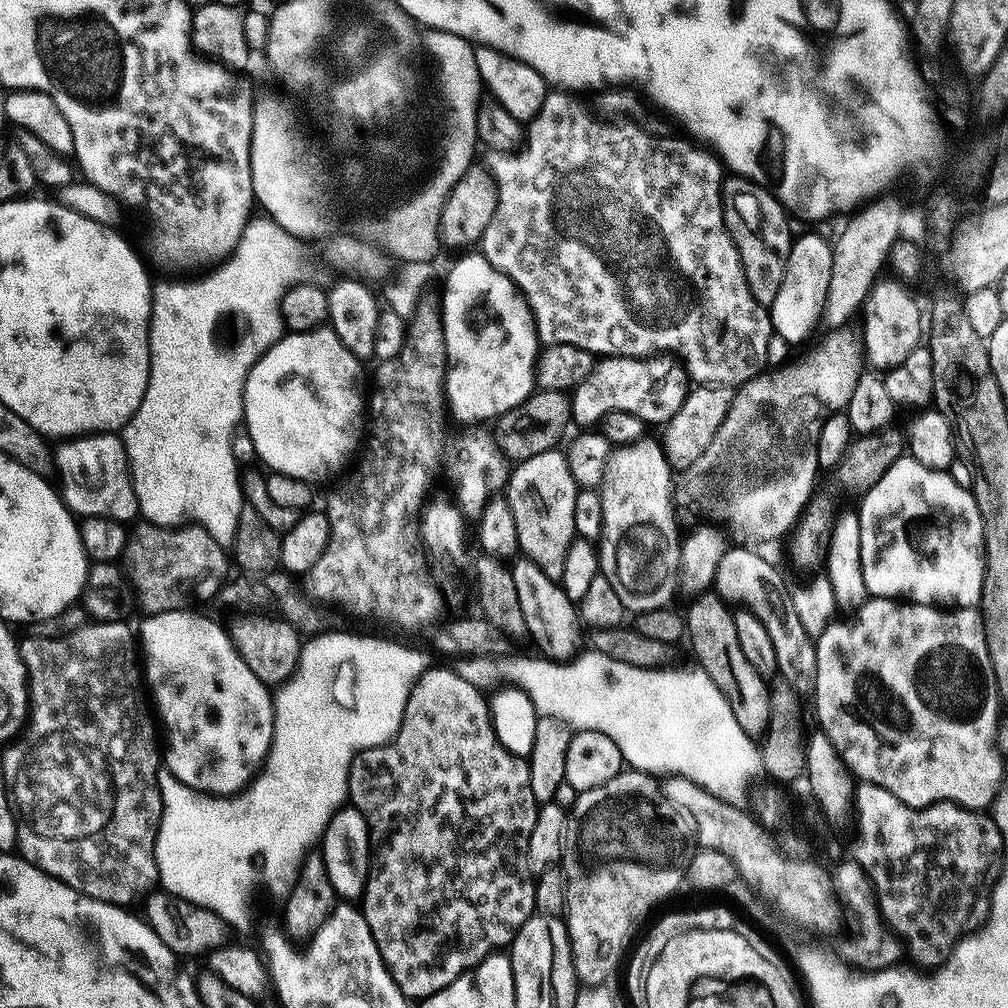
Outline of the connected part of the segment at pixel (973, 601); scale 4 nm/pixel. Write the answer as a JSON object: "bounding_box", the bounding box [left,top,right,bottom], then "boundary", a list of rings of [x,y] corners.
{"bounding_box":[858,458,986,608],"boundary":[[[901,458],[888,467],[886,474],[882,474],[882,478],[878,478],[878,482],[869,492],[863,493],[861,500],[864,500],[861,502],[860,508],[858,507],[861,528],[861,568],[869,597],[903,598],[913,604],[955,606],[958,608],[970,608],[979,605],[986,569],[984,518],[976,505],[975,496],[972,495],[969,489],[958,486],[958,482],[954,482],[954,478],[947,471],[938,468],[927,468],[911,458]]]}

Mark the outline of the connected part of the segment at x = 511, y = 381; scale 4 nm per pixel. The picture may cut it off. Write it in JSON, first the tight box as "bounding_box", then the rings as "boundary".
{"bounding_box":[442,254,538,418],"boundary":[[[475,254],[476,256],[466,256],[453,266],[448,274],[448,281],[444,284],[444,292],[442,291],[442,311],[443,326],[445,334],[446,348],[448,350],[448,375],[446,377],[446,396],[449,401],[456,403],[456,408],[464,416],[474,416],[476,418],[484,418],[492,415],[493,418],[499,418],[512,408],[519,408],[520,404],[526,397],[532,395],[534,391],[534,374],[532,365],[538,354],[538,337],[536,335],[536,322],[532,318],[532,310],[528,306],[528,301],[524,297],[524,293],[517,288],[511,278],[504,272],[500,272],[495,268],[483,254]]]}

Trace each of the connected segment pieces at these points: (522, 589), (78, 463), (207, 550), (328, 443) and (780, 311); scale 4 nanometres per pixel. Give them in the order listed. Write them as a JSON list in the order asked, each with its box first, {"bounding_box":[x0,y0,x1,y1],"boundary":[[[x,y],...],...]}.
[{"bounding_box":[511,558,582,662],"boundary":[[[523,558],[511,565],[514,587],[518,590],[518,602],[522,602],[522,614],[526,618],[526,626],[531,643],[541,648],[543,655],[549,660],[568,662],[581,651],[580,628],[582,621],[578,615],[577,605],[564,593],[557,581],[546,578],[534,562]]]},{"bounding_box":[54,434,140,522],"boundary":[[[89,434],[79,438],[69,439],[54,452],[54,466],[60,472],[62,487],[62,499],[68,505],[69,512],[77,517],[105,516],[111,520],[121,522],[135,521],[140,507],[138,498],[134,494],[134,482],[132,481],[132,469],[128,467],[128,455],[124,449],[123,439],[116,434]]]},{"bounding_box":[122,522,230,613],"boundary":[[[147,522],[137,523],[136,526],[128,534],[122,557],[122,571],[131,591],[132,588],[136,591],[141,613],[188,610],[196,606],[192,604],[208,600],[216,591],[216,594],[221,591],[230,560],[225,549],[220,547],[205,528]]]},{"bounding_box":[243,326,366,482],"boundary":[[[321,326],[312,332],[288,332],[281,336],[280,340],[272,345],[263,356],[255,361],[253,368],[249,367],[246,372],[244,382],[244,414],[243,423],[248,429],[250,438],[256,447],[256,456],[259,463],[265,469],[273,472],[281,472],[282,474],[290,474],[290,478],[298,478],[299,480],[307,480],[309,482],[317,482],[316,480],[324,480],[327,476],[332,476],[335,472],[343,473],[345,471],[344,463],[348,460],[348,455],[352,451],[355,453],[361,447],[362,435],[360,431],[366,428],[366,396],[360,393],[360,366],[361,361],[350,352],[339,340],[339,336],[331,327]]]},{"bounding_box":[770,235,833,344],"boundary":[[[797,235],[786,262],[782,286],[770,306],[772,327],[782,339],[796,344],[806,339],[825,315],[827,294],[830,290],[833,245],[820,236]]]}]

